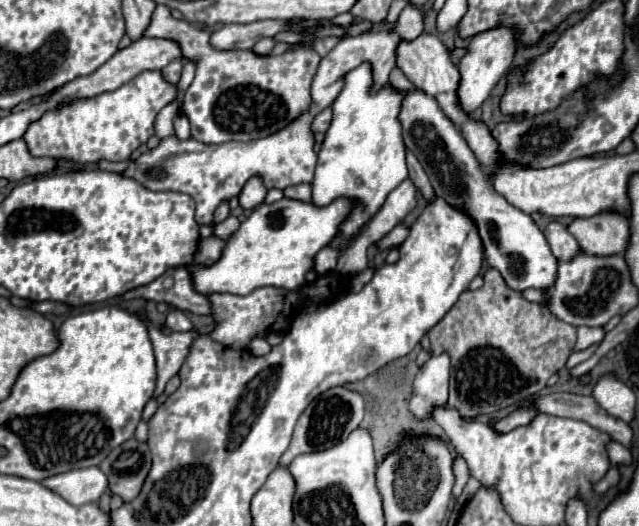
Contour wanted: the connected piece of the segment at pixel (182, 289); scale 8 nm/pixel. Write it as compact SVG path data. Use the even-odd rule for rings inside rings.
M185 266L167 270L161 278L157 278L149 286L137 288L123 296L123 300L131 300L131 298L147 298L147 300L155 300L155 302L167 302L179 310L189 310L193 314L211 314L209 300L203 294L195 292L191 274Z

